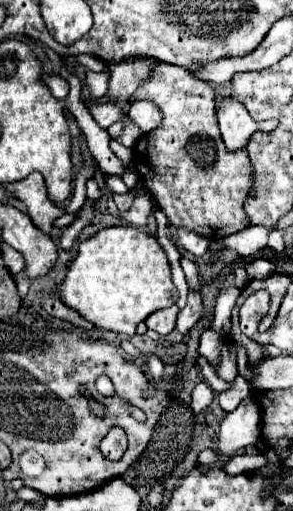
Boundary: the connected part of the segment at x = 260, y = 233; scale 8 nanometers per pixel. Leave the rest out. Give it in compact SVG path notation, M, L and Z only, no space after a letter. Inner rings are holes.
M250 226L246 230L240 230L232 236L226 236L222 238L222 246L224 248L232 248L236 250L240 256L244 258L250 258L254 254L258 254L260 250L266 248L266 242L268 242L268 232L272 228L262 228L262 226Z

